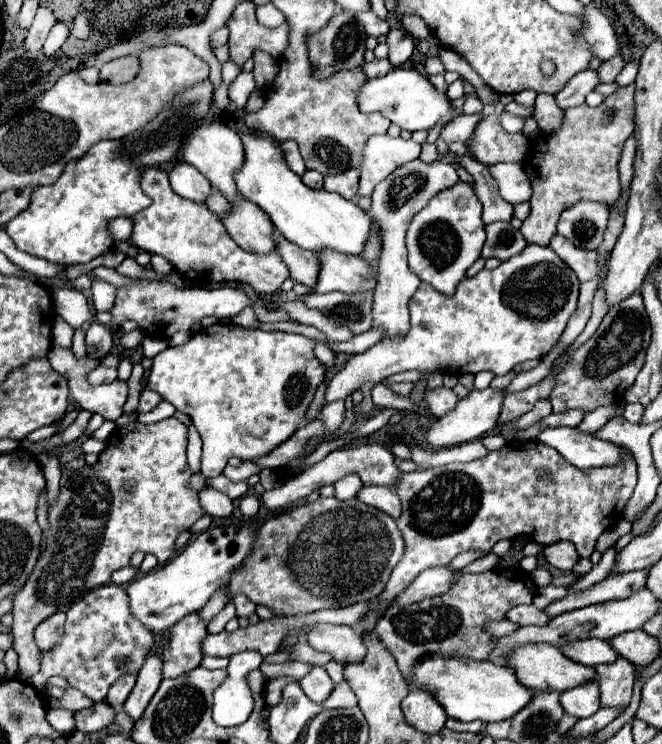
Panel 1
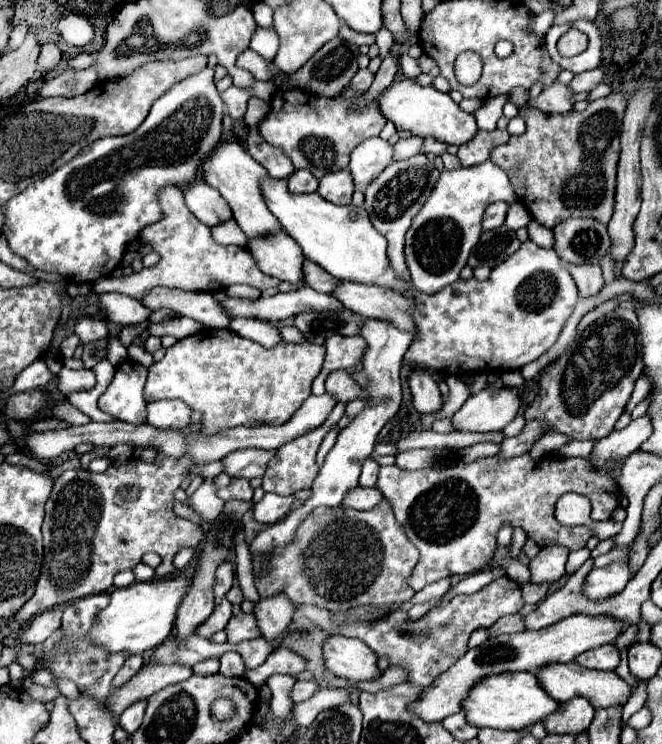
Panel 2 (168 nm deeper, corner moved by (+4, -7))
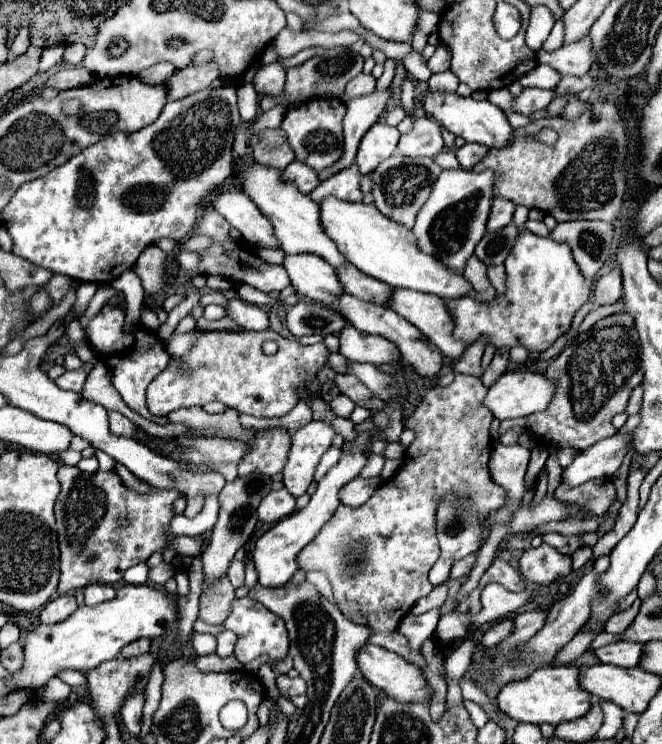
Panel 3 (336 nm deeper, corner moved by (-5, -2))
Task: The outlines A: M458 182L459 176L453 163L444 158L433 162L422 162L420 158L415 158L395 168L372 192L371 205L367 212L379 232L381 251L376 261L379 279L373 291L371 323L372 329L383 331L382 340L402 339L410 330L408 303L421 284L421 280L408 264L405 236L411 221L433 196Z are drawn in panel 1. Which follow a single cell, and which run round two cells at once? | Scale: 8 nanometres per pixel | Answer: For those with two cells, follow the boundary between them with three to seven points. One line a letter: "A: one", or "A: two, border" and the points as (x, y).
A: one

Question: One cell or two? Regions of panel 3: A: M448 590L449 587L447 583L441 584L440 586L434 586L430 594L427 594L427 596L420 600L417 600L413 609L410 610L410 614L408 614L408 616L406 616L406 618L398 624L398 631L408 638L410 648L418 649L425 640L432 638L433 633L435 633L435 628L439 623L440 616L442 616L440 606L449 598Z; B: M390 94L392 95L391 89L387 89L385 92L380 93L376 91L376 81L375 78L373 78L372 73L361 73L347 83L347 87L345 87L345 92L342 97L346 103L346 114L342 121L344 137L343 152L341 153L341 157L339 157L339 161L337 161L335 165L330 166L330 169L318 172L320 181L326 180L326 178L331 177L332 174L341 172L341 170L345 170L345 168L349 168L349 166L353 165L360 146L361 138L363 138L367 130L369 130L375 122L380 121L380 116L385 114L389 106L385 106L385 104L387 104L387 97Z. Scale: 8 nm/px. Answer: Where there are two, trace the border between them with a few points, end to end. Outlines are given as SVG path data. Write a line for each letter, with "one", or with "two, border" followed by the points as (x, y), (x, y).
A: two, border (439, 608), (434, 607), (420, 614), (410, 613)
B: two, border (375, 91), (352, 97), (345, 102)

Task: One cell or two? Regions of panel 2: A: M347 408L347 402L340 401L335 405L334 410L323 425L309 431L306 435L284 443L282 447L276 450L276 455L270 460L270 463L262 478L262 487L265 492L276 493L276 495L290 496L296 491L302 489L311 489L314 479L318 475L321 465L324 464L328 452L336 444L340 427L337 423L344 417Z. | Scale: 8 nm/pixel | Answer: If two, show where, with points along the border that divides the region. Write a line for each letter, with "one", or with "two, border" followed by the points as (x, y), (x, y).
A: two, border (336, 425), (333, 425), (325, 433), (316, 451), (315, 461), (320, 466)

